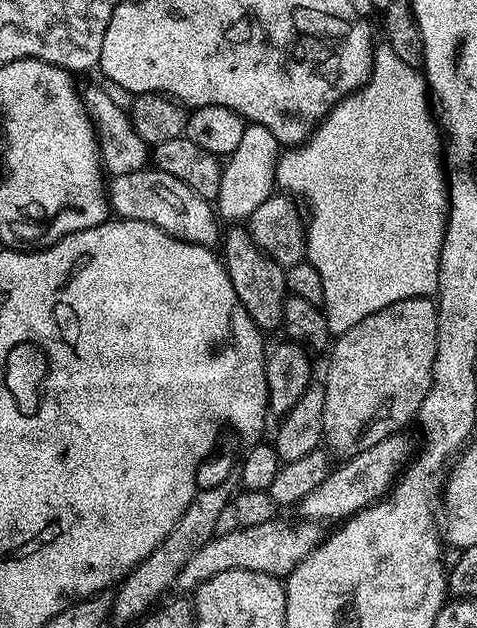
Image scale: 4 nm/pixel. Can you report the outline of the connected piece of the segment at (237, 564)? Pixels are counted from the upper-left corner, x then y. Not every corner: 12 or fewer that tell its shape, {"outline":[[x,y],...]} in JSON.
{"outline":[[283,518],[213,536],[175,582],[192,594],[222,570],[287,578],[321,525]]}

